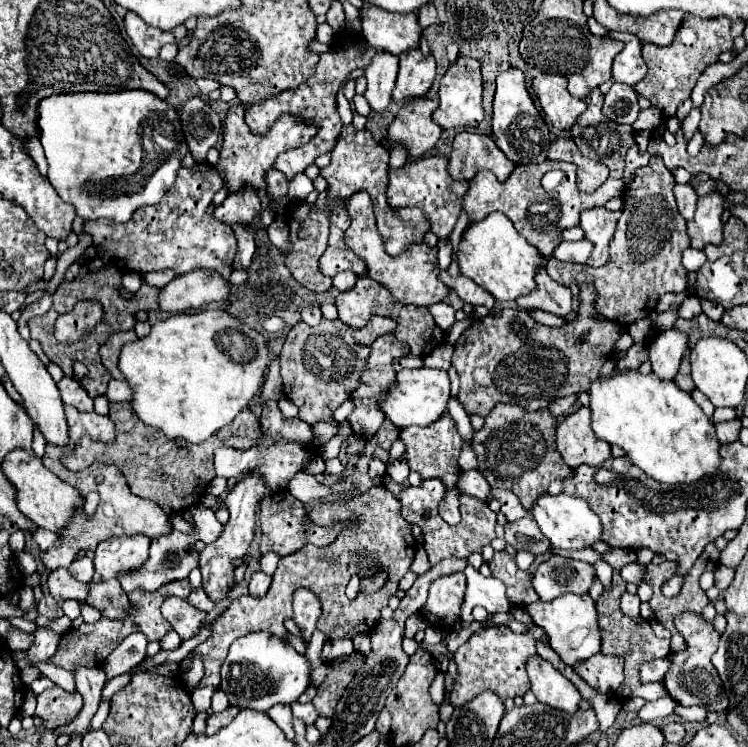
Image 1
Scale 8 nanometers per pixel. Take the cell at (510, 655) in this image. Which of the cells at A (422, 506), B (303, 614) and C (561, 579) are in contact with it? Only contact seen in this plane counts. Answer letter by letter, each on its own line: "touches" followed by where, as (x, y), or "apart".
A: apart
B: apart
C: apart

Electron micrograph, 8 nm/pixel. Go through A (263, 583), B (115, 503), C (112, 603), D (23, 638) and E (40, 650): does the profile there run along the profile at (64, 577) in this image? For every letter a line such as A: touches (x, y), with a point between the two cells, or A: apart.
A: apart
B: touches (58, 568)
C: touches (87, 593)
D: apart
E: apart

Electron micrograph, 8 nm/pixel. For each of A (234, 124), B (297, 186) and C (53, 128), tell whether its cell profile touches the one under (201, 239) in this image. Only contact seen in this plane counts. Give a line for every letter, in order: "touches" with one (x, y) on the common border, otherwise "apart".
A: touches (220, 173)
B: apart
C: touches (138, 208)

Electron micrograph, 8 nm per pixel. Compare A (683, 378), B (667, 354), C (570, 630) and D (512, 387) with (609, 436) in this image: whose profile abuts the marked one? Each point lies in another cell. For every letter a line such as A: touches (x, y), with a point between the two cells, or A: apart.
A: touches (681, 388)
B: touches (661, 378)
C: apart
D: touches (591, 382)

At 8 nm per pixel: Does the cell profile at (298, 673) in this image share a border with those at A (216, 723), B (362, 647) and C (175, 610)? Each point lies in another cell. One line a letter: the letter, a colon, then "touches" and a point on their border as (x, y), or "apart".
A: touches (235, 706)
B: apart
C: apart

